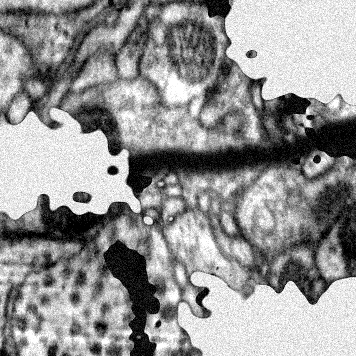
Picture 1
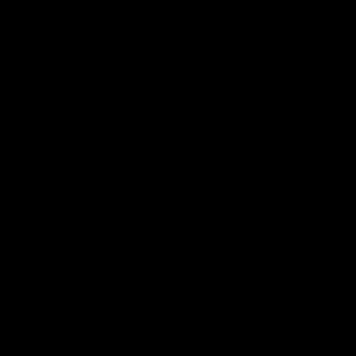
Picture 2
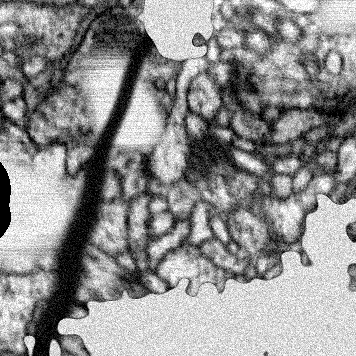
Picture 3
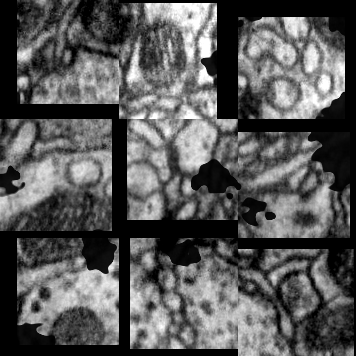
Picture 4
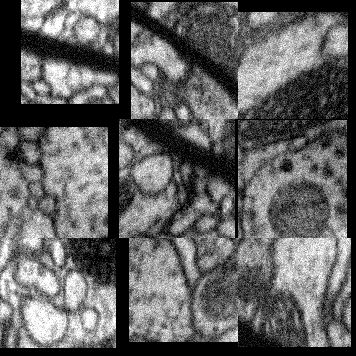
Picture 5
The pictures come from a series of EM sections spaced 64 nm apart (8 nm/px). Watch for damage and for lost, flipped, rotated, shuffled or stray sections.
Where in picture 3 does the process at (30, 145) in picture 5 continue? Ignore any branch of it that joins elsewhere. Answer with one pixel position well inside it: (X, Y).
(152, 282)

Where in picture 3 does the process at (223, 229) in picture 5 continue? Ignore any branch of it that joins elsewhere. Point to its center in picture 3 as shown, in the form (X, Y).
(215, 251)

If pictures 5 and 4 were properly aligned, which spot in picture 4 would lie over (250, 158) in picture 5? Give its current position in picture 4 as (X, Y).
(32, 277)

